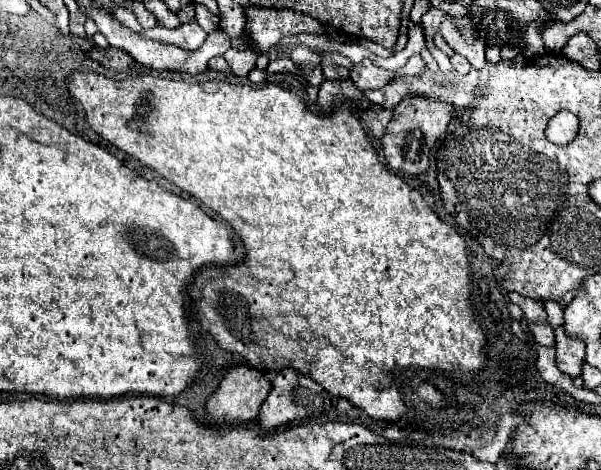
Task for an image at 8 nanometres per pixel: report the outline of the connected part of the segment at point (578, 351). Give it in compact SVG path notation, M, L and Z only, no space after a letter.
M554 330L556 334L556 366L560 372L576 378L582 374L582 362L584 362L584 344L578 338L568 338L562 330Z

